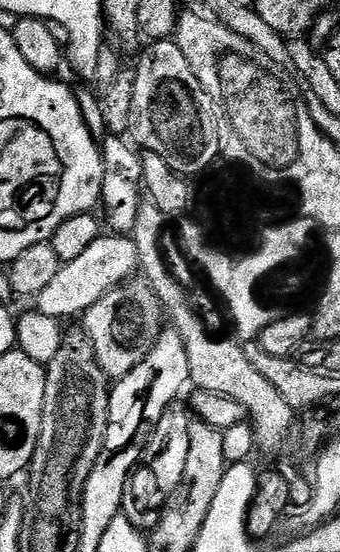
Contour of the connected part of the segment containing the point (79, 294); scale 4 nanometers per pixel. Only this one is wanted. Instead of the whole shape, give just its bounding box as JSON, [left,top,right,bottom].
[36,237,138,320]

